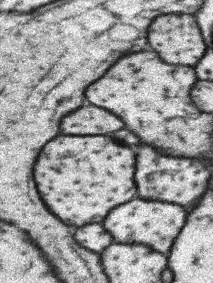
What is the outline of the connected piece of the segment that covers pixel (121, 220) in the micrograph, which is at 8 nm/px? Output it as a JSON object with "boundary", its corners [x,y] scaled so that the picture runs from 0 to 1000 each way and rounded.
{"boundary":[[[615,707],[577,728],[540,728],[540,742],[521,742],[493,777],[484,777],[484,806],[521,827],[540,862],[671,862],[700,869],[709,883],[770,898],[784,908],[793,876],[822,834],[840,827],[840,806],[869,784],[878,739],[831,721],[765,714],[681,714],[681,707]]]}

